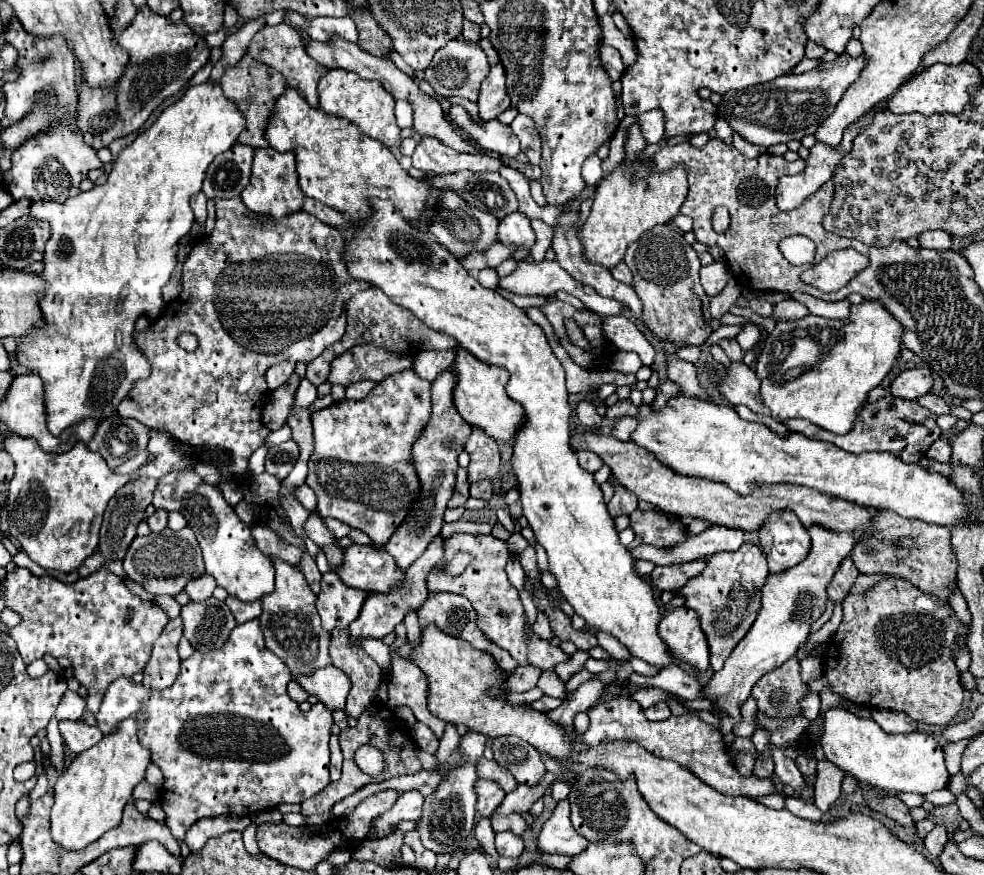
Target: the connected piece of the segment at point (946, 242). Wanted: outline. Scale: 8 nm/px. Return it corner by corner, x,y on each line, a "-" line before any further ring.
931,230
931,232
923,232
919,236
919,244
921,244
921,248
947,250
947,248
951,248
951,236
941,230

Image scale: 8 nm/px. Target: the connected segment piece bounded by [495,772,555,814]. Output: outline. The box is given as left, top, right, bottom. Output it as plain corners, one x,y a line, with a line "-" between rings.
547,772
547,786
523,786
519,784
519,788
515,788
511,794
505,796
505,800
501,802
501,806
495,810
499,814
521,814
521,812
527,812
535,800
539,800
547,788
551,786
551,782
555,780
555,774

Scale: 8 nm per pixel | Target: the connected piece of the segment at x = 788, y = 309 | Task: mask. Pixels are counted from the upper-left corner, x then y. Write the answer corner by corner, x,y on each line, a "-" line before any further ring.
783,300
779,304
773,306
773,314
771,318
777,322
777,320
799,320
799,318
805,318
809,314
809,310
795,302
795,300

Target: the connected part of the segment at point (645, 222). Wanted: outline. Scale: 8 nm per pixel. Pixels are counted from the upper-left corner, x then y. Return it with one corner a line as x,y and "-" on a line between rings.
627,162
623,164
625,168
615,170
611,176
605,176
597,186
591,214
579,232
583,258
607,270
623,262
627,246
635,242
643,232
651,230
657,224
667,224
671,218
675,218
689,192
687,170
683,170
683,166
671,168
667,172
657,172
653,168
651,178
641,180
635,174
627,172

